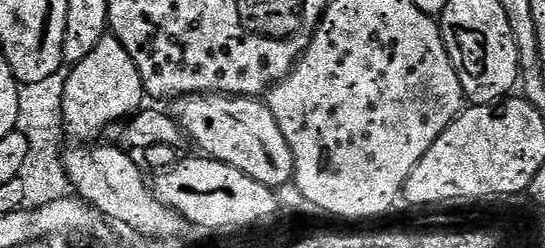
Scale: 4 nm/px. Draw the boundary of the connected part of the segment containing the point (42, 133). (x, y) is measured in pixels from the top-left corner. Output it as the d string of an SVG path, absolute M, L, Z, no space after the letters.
M61 70L37 84L20 86L16 130L22 132L22 136L26 137L30 149L26 152L25 163L19 178L22 180L22 184L26 184L24 206L28 208L45 206L54 200L67 198L72 190L72 181L68 179L65 171L63 149L62 145L60 146L60 140L62 136L64 137L62 100L65 98L67 79L67 73Z

